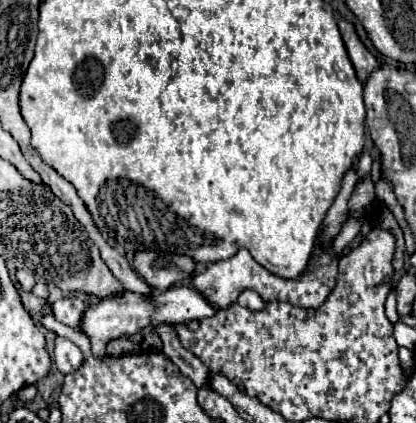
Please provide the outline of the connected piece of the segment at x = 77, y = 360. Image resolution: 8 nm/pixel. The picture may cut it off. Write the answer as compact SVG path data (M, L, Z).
M67 338L55 340L55 364L59 372L69 374L75 372L83 364L83 352Z

